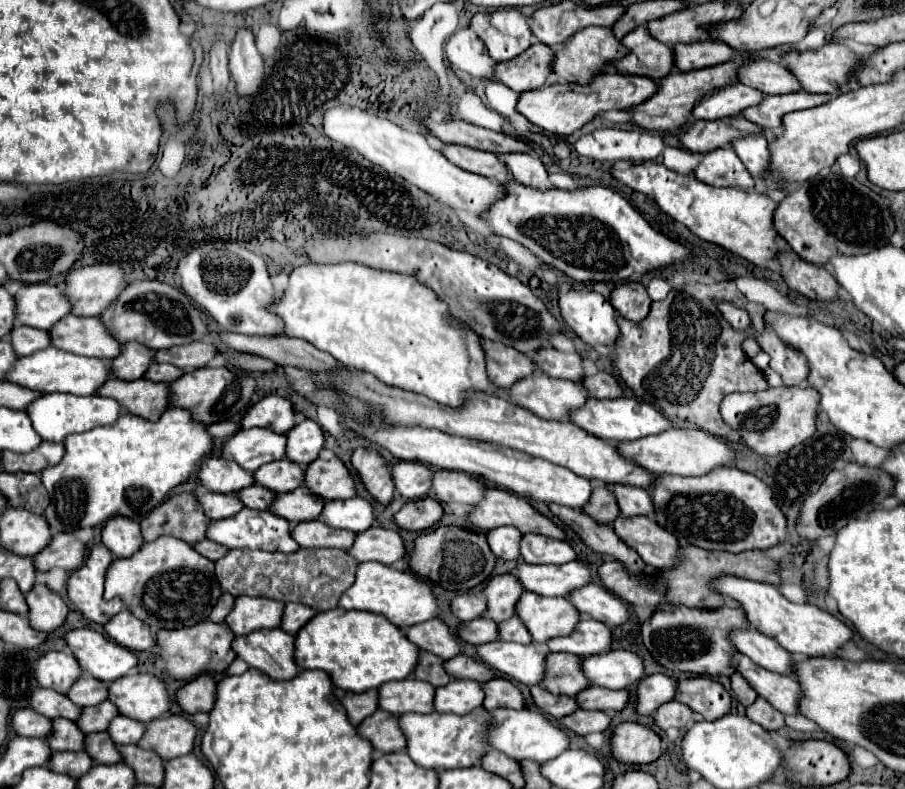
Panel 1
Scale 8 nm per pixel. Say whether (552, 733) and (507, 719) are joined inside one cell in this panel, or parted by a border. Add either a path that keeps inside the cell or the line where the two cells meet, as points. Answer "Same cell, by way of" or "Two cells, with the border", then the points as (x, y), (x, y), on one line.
Same cell, by way of (520, 729)

